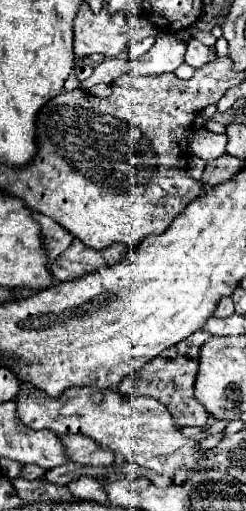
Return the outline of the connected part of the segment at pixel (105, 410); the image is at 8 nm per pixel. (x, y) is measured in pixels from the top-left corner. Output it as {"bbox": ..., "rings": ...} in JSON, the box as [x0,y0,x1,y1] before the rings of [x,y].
{"bbox":[16,384,202,476],"rings":[[[22,384],[16,402],[18,418],[28,428],[52,430],[56,434],[84,434],[116,456],[122,456],[128,462],[136,462],[160,474],[174,476],[178,466],[198,470],[202,452],[196,450],[196,442],[182,436],[174,426],[174,418],[166,406],[158,404],[152,398],[126,398],[112,390],[96,388],[70,388],[60,398],[52,398],[32,388],[30,384]]]}

